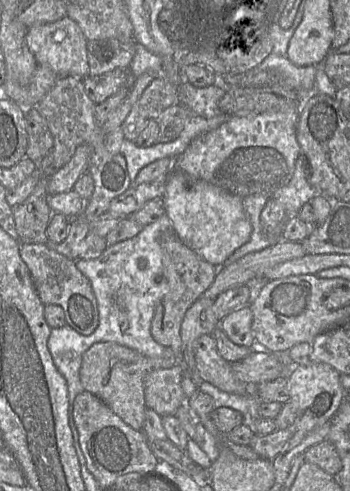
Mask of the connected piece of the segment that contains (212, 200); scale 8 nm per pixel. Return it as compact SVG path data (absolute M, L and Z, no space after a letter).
M183 171L169 172L163 202L167 216L179 239L205 261L216 267L249 241L252 225L243 207L243 199L205 181L193 181Z

